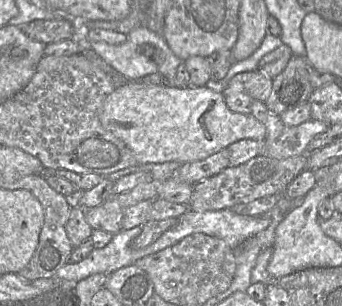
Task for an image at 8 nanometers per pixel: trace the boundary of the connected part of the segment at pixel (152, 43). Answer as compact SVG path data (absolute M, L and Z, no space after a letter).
M146 25L132 29L122 44L111 45L104 41L88 41L88 46L126 78L138 80L159 73L163 78L163 84L167 86L176 85L176 71L183 62L170 50L162 34L153 32Z

